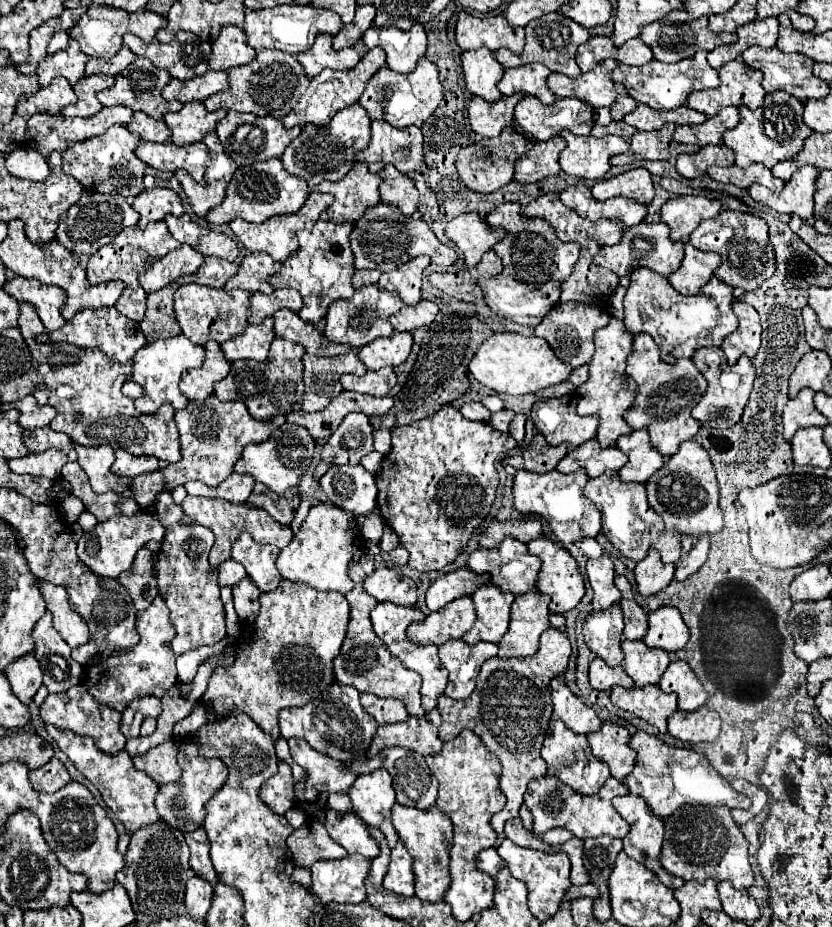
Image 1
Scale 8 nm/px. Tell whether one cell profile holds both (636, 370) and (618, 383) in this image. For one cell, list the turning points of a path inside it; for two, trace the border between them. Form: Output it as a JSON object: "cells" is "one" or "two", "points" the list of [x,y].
{"cells":"two","points":[[634,335],[631,353],[628,355],[626,367],[623,368],[623,372],[633,382],[636,382],[635,403],[624,415],[627,424],[634,431]]}

